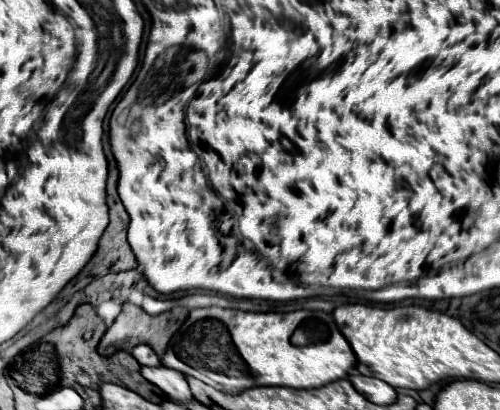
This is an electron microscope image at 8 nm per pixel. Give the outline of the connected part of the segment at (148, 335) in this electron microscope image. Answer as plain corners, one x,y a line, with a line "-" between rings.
125,302
123,308
121,308
121,314
119,314
117,320
113,322
113,326
103,334
103,338
101,338
99,346
97,346
97,352
99,352
101,356
111,356
111,354
115,354
117,350
131,352
131,348
137,346
137,344
149,344
149,346
155,350
155,354
161,356
161,354
165,352
171,336
177,332
177,328
181,326
181,322
183,322
185,318
187,318
187,310
181,308
181,306
177,306
177,308
169,310
169,312
163,312
163,314
159,314
159,316
149,316
143,308

